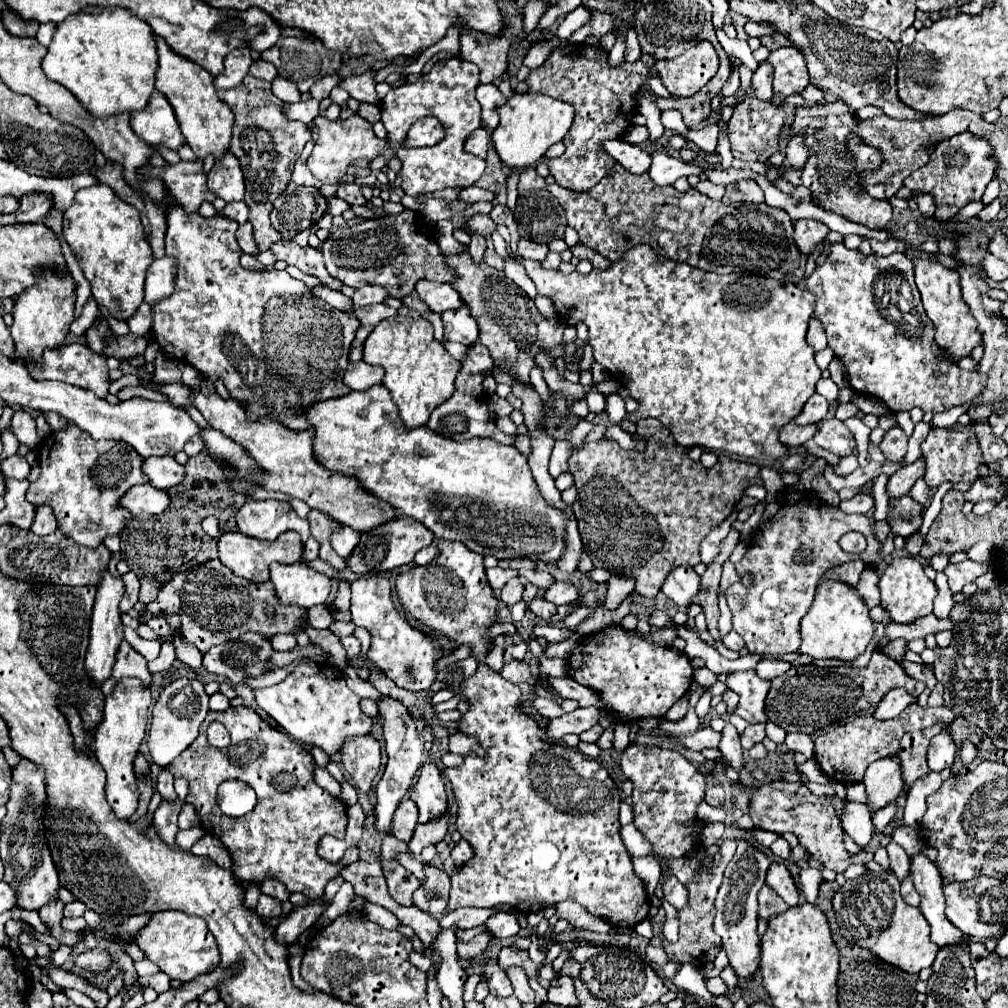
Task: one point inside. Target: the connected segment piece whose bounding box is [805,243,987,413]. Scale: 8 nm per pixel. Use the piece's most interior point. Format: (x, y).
(896, 359)

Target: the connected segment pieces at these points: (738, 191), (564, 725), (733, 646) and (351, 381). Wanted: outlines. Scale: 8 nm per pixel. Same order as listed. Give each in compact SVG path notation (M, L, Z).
M743 179L727 185L723 203L733 201L751 201L751 203L763 203L763 189L753 179Z
M577 707L571 713L565 713L557 719L551 719L547 725L547 737L553 741L559 741L567 733L581 735L583 731L591 729L599 721L597 707Z
M731 631L731 633L727 633L727 635L723 637L723 645L725 645L727 649L731 649L731 651L741 651L741 649L745 647L743 639L741 639L735 631Z
M359 361L359 363L349 363L349 369L347 369L345 377L343 377L343 383L349 385L351 389L365 391L365 389L369 389L373 385L379 385L383 375L385 375L383 367Z

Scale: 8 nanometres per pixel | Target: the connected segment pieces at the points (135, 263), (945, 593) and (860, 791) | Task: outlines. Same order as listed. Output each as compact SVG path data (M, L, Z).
M109 185L87 187L75 195L75 203L63 213L63 239L69 243L87 281L91 283L93 299L103 305L115 319L127 321L143 303L143 285L147 269L153 263L151 247L145 239L139 213L129 203L119 199L119 195Z
M937 573L935 585L937 585L939 593L937 593L937 599L935 599L935 609L933 609L933 613L943 619L943 617L949 617L955 601L953 601L953 593L951 593L951 589L949 589L947 575L945 575L945 573Z
M863 782L847 785L847 798L851 801L868 805L868 798Z

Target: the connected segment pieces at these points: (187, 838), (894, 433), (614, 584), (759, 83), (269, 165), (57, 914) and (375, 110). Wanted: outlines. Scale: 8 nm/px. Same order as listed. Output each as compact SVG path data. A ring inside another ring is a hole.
M197 825L197 827L191 827L191 829L179 831L179 833L177 833L177 843L181 843L181 847L183 847L185 851L189 851L189 849L191 849L203 835L205 835L203 827Z
M895 425L889 431L885 431L885 437L879 447L881 447L887 461L899 463L899 461L903 461L903 457L907 453L907 441L909 441L907 433L899 425Z
M611 575L609 583L607 583L607 599L605 599L605 607L607 609L617 609L619 603L631 595L635 591L635 583L631 583L631 579L615 579L615 575Z
M765 61L759 65L759 69L753 73L751 89L755 91L755 95L759 95L759 99L773 97L773 67L771 67L771 63Z
M247 75L239 87L229 91L217 91L217 97L231 107L235 113L231 153L241 161L241 169L245 175L245 203L249 205L249 221L255 229L255 241L259 251L271 247L271 243L281 241L279 231L273 229L269 221L269 213L273 209L273 201L287 189L291 181L293 165L299 159L305 143L311 139L311 131L301 121L289 121L283 117L283 101L277 99L271 91L269 81L255 79Z
M57 899L57 901L51 901L51 903L47 903L45 907L41 907L41 909L39 909L39 915L41 915L41 921L43 921L43 923L49 927L49 935L51 935L51 937L59 939L61 943L71 941L71 945L73 945L73 941L75 941L73 933L65 931L65 929L61 927L63 907L65 907L65 905L63 905L63 903Z
M359 103L359 111L357 111L363 119L367 119L369 123L377 123L381 119L381 107L373 105L373 103Z

